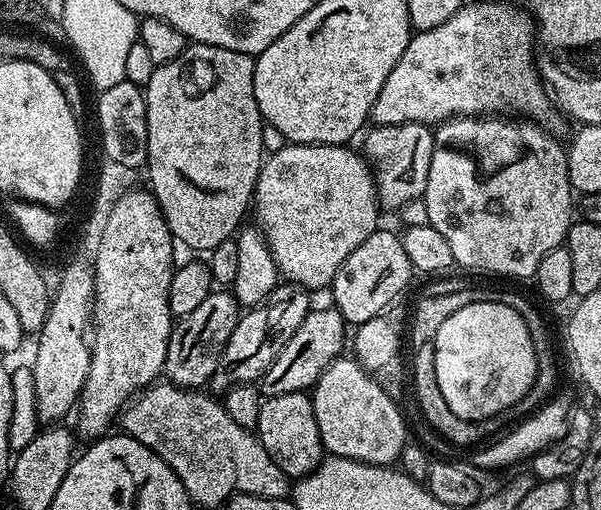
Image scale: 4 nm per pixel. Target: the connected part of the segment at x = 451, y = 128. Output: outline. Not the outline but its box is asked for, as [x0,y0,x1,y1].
[423,116,575,279]

